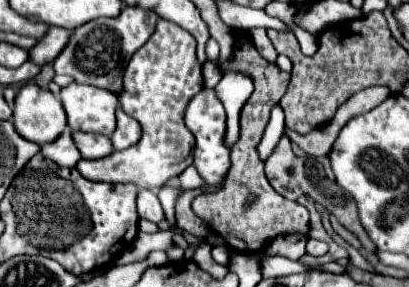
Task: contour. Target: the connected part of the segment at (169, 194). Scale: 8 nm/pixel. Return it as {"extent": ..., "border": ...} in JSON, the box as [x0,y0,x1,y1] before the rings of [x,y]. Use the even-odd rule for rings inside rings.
{"extent":[158,186,180,226],"border":[[[162,186],[158,190],[158,198],[162,202],[162,208],[164,208],[164,216],[166,220],[170,222],[170,226],[176,226],[176,218],[174,218],[174,202],[178,198],[178,192],[180,192],[180,186]]]}

